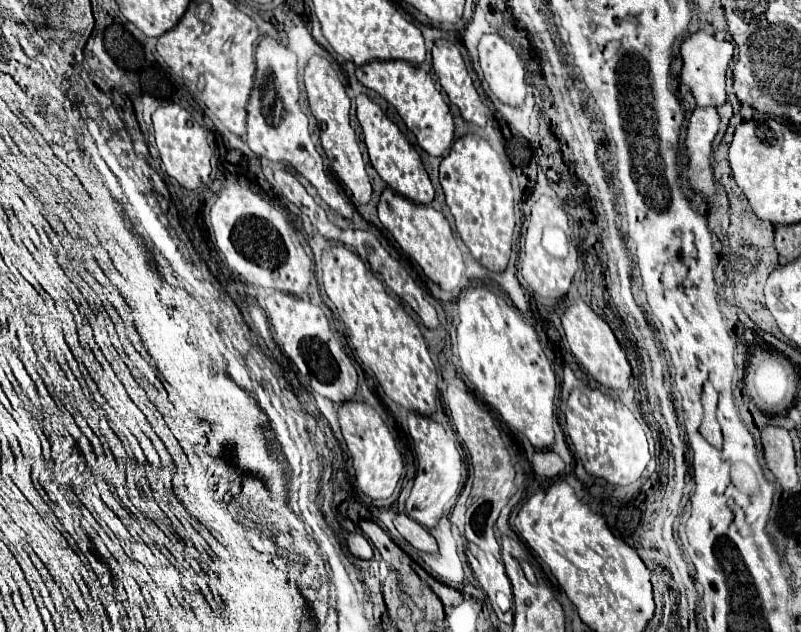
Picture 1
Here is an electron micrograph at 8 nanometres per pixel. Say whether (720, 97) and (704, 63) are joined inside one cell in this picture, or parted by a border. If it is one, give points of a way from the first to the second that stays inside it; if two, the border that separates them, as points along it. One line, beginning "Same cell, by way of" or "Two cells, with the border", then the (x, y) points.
Same cell, by way of (712, 80)

